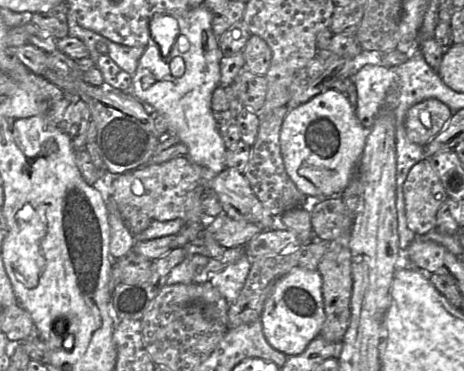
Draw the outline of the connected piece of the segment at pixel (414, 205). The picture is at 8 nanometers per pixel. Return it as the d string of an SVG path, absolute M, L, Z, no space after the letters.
M422 159L411 168L403 193L408 228L416 236L435 229L437 212L448 196L429 159Z

